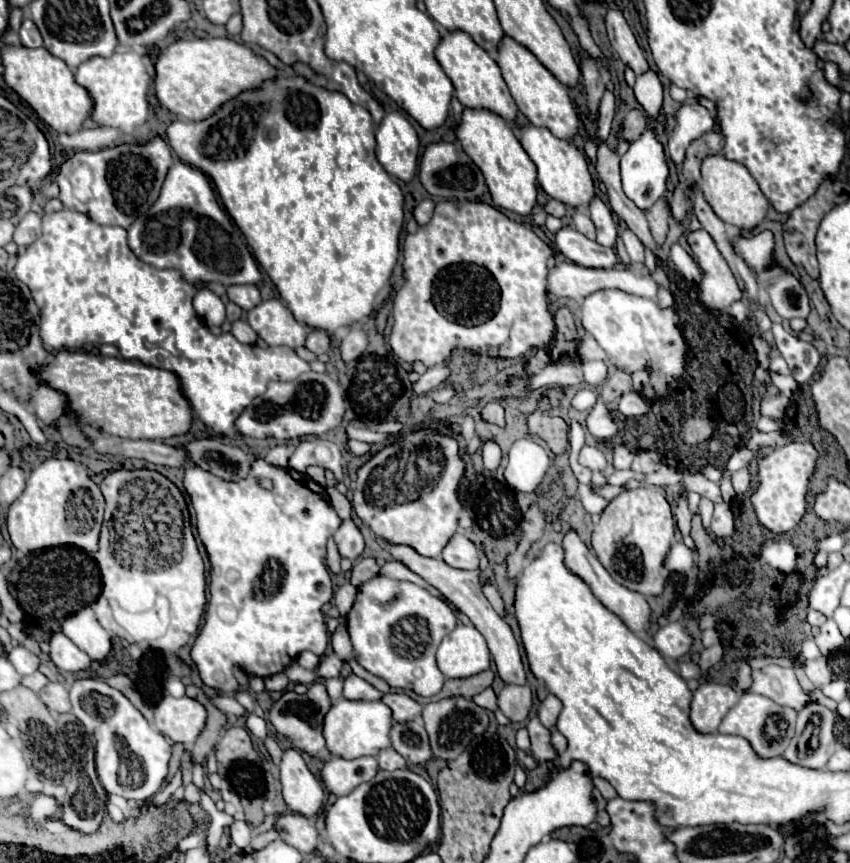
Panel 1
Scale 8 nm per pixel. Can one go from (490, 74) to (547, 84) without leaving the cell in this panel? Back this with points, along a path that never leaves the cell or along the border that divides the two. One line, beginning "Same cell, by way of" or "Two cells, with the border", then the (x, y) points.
Two cells, with the border (494, 54), (496, 64), (500, 67), (502, 76), (508, 85), (508, 90), (519, 110)

